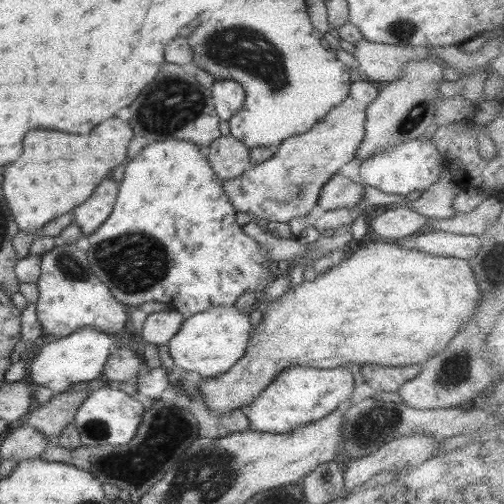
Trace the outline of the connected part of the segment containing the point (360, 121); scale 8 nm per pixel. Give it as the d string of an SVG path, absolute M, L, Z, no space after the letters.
M364 77L352 82L348 96L334 105L326 113L326 118L312 125L309 131L284 139L274 156L256 166L249 166L238 178L221 180L231 206L255 220L288 223L297 217L307 217L312 208L318 205L326 182L337 174L341 166L356 158L364 138L366 109L376 99L380 86L364 80Z

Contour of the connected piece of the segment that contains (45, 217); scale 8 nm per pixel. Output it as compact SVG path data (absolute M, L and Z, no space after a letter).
M110 118L86 136L52 130L30 130L24 136L24 150L18 162L4 170L2 184L5 202L21 232L36 234L50 220L73 211L90 197L112 169L128 160L128 144L133 138L126 122Z

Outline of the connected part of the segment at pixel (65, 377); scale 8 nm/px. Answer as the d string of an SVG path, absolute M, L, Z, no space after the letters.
M87 326L74 332L65 338L48 342L40 350L40 354L31 361L28 368L28 379L38 389L48 387L54 394L68 391L70 385L94 378L102 377L104 364L108 356L119 349L120 342L111 336L100 332L94 327Z

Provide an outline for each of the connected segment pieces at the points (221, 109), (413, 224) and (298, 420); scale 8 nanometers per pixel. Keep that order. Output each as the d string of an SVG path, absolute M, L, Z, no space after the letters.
M216 80L211 93L215 111L221 120L230 120L246 102L245 90L234 80Z
M404 203L377 210L369 231L373 237L381 236L394 241L422 232L428 220Z
M292 366L280 374L248 406L242 406L244 417L249 420L249 428L260 432L280 434L294 428L320 420L332 411L340 409L342 402L350 398L354 390L354 377L345 366L332 370L318 370Z

